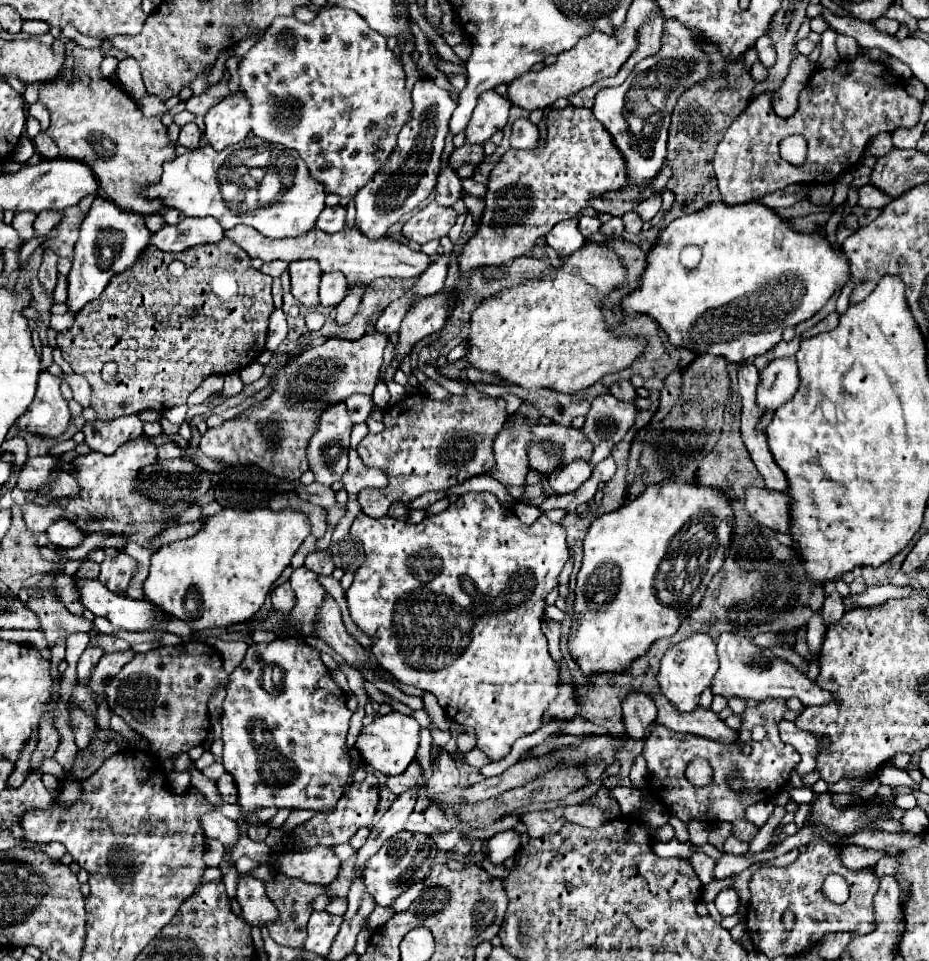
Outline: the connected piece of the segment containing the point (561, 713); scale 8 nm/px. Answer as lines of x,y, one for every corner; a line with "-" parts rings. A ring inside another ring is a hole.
561,684
557,698
547,708
547,716
543,718
543,724
551,720
569,720
577,716
577,712
579,712
579,704
575,700
575,688
571,688
571,684

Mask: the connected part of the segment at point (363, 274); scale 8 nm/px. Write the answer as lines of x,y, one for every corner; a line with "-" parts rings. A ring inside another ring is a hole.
237,226
237,228
227,230
225,238
235,242
239,248
243,248
251,258
261,258
265,262
271,262
271,260
285,260
285,262
317,260
321,266
321,272
341,272
347,278
349,286
355,286
355,284
369,286
373,280
377,280
381,276
419,278
425,272
425,268
429,266
427,254
413,252
405,244
393,242
391,238
369,240
357,228
335,232
335,234
327,234
327,232
313,228
311,232
305,232
303,236
273,240
273,238
261,236
259,232
255,232
255,228

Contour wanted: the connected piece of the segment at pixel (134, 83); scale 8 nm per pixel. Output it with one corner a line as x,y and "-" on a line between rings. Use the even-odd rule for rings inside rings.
133,58
121,60
119,66
117,66
117,78
119,78
121,86
125,88
125,92
127,92
135,102
139,102
141,96
145,94
143,80
141,80
141,72
139,72
139,64
137,64

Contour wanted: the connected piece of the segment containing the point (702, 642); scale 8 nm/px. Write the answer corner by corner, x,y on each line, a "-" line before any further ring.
705,634
689,636
687,640
669,648
665,656
661,658
661,668
657,674
659,692
675,706
677,712
681,714
693,712
697,708
701,692
711,686
717,666
719,664
717,664
717,654
715,654
715,642
711,640
711,636
705,636

